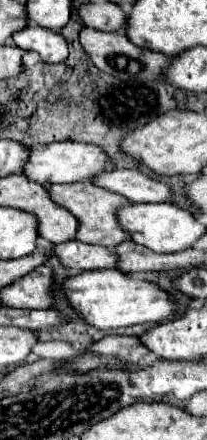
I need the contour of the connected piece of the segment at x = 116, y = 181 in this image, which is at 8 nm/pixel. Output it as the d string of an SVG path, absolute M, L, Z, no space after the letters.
M131 169L101 171L97 177L91 177L91 183L123 195L131 203L161 203L171 197L169 185Z

